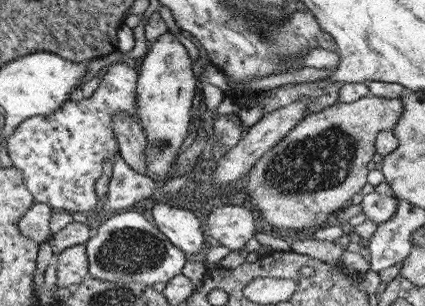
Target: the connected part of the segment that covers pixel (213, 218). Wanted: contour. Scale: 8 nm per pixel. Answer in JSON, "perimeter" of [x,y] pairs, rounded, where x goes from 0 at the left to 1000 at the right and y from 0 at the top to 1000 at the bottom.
{"perimeter":[[[529,670],[489,699],[489,758],[536,817],[567,817],[607,755],[598,699],[565,670]]]}

